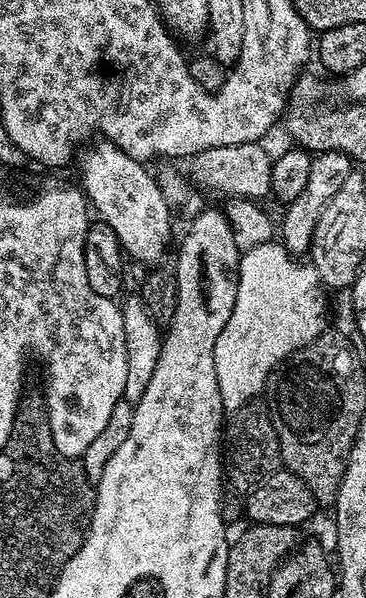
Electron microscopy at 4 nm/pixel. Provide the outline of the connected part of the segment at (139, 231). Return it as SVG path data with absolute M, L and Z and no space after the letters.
M99 138L97 142L98 143L91 142L89 144L89 146L91 145L91 147L88 148L87 151L84 152L82 155L82 183L80 182L81 190L84 192L89 206L96 212L96 215L96 210L98 210L97 218L101 220L101 222L107 223L110 228L116 233L118 243L120 244L120 246L122 246L123 252L125 252L125 254L129 256L129 258L131 255L131 257L134 258L135 261L138 263L150 263L146 265L157 264L159 260L161 260L158 258L160 258L161 255L165 253L166 246L168 246L170 243L170 216L172 216L171 207L165 203L164 197L161 196L161 191L158 188L158 180L153 174L150 173L149 175L149 173L146 172L144 168L142 168L145 166L143 166L143 164L139 162L139 160L128 157L128 153L124 153L118 148L118 146L116 146L116 144L109 143L107 139L103 138Z

